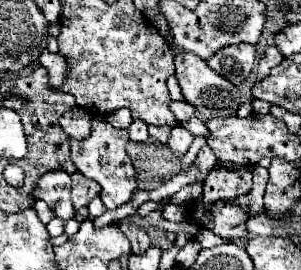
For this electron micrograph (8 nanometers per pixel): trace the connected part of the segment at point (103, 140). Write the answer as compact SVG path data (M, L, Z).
M92 118L92 128L90 136L76 140L70 138L70 154L72 162L77 170L87 178L96 180L102 186L102 202L106 208L118 208L126 202L132 200L134 190L138 188L136 182L136 170L132 166L132 158L126 154L126 142L128 142L128 132L114 128L110 122Z

